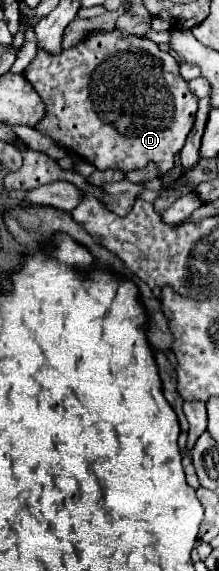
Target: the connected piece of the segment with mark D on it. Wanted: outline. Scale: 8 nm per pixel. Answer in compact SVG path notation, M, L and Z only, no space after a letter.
M118 30L94 32L86 42L62 50L60 56L38 50L36 58L24 70L24 76L46 104L46 116L38 124L38 130L52 136L60 146L74 150L98 170L118 168L130 172L144 168L148 162L156 162L162 174L170 172L174 156L184 148L198 112L198 98L180 76L178 60L170 52L162 52L156 42Z

